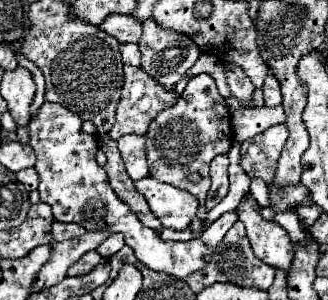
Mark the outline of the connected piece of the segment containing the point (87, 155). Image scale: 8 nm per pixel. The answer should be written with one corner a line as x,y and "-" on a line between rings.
43,102
37,114
29,120
29,146
37,154
35,170
39,172
39,192
41,202
47,202
53,210
53,218
61,222
75,222
83,228
109,228
113,232
121,232
125,236
125,244
133,248
135,258
155,272
163,272
177,280
185,280
189,274
205,268
213,256
215,246
223,240
225,232
239,218
237,212
227,212
219,220
215,220
201,240
187,242
165,242
155,230
143,226
137,216
123,204
109,186
105,168
95,162
97,138
89,136
81,128
81,116
63,108
61,104

